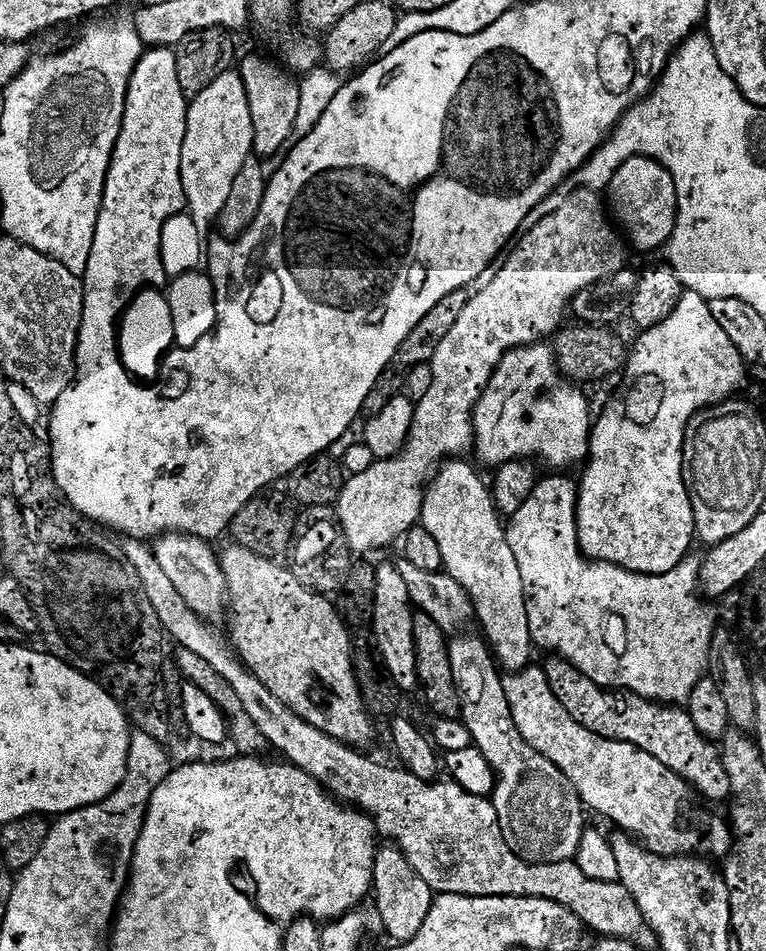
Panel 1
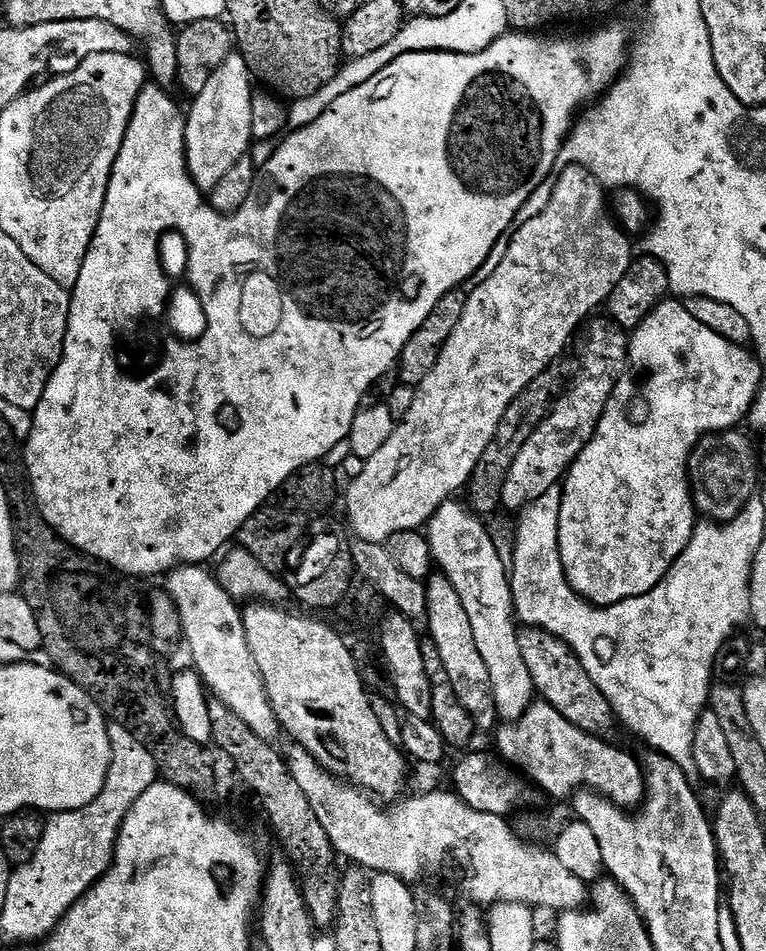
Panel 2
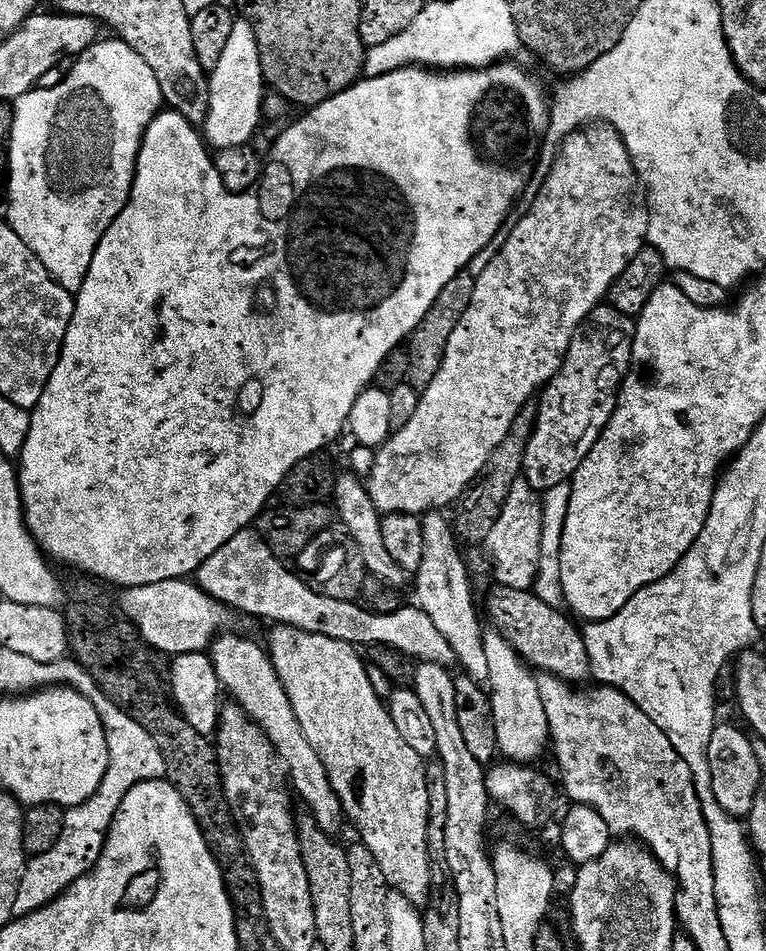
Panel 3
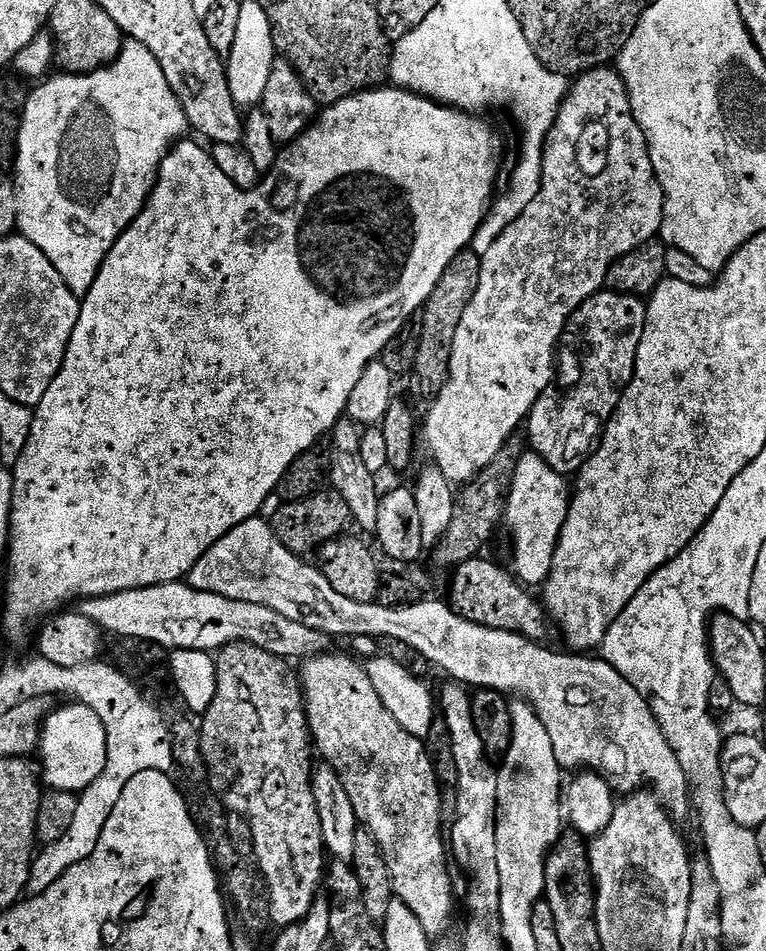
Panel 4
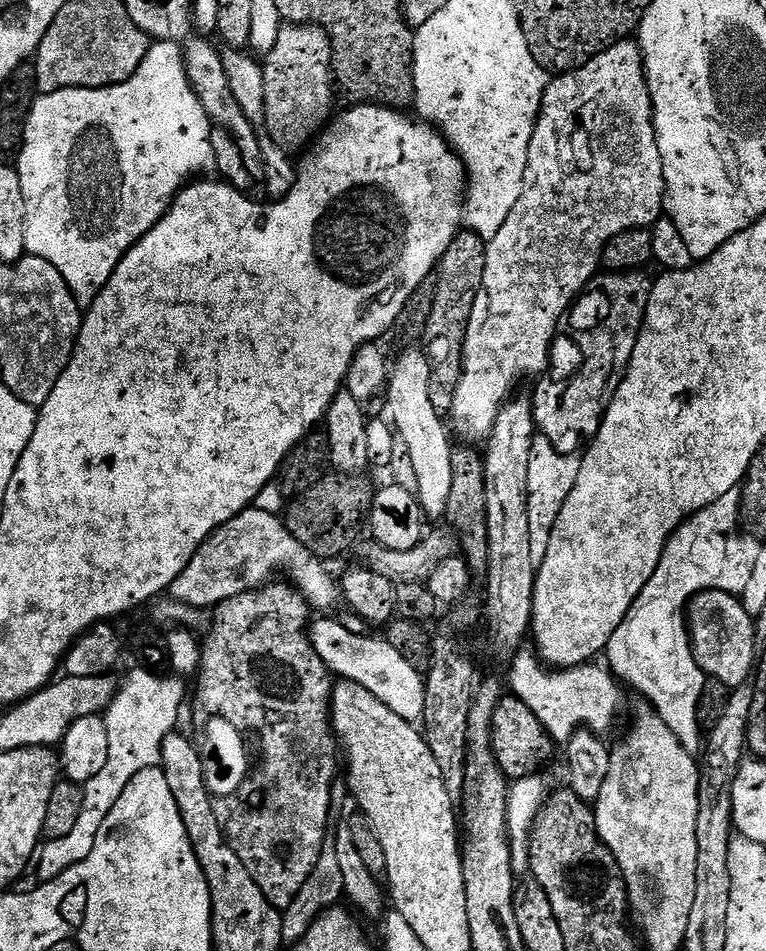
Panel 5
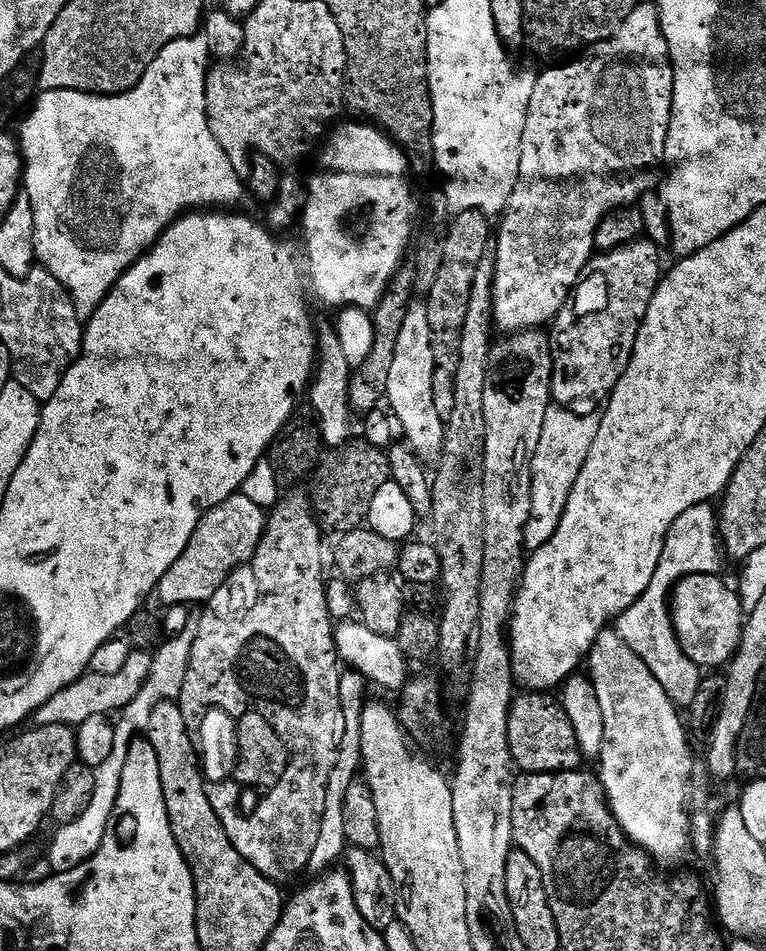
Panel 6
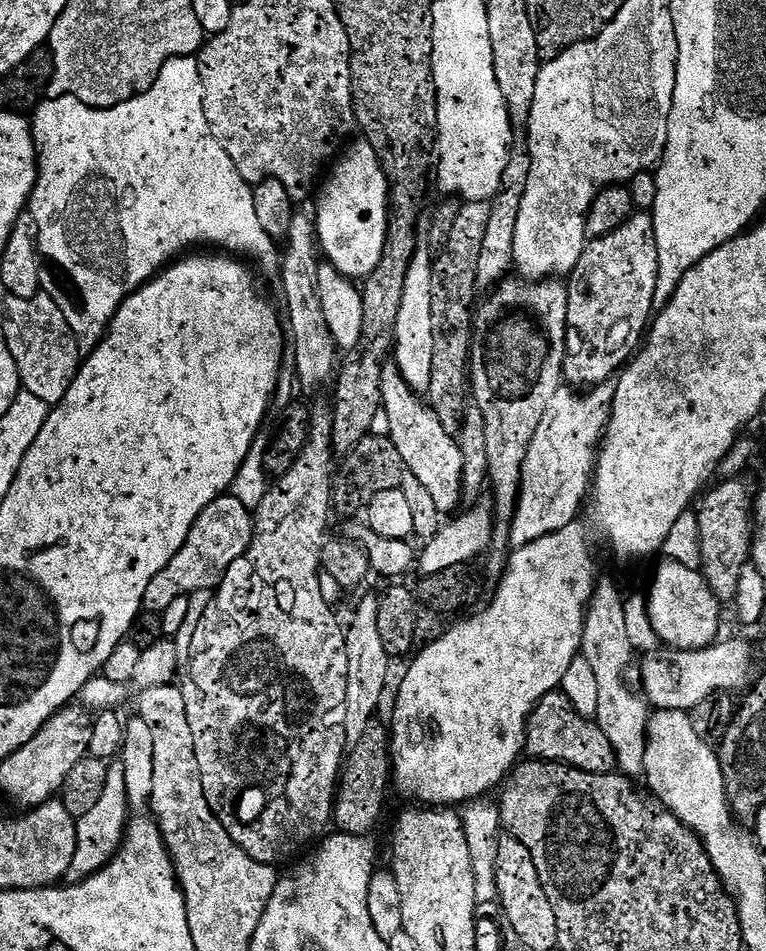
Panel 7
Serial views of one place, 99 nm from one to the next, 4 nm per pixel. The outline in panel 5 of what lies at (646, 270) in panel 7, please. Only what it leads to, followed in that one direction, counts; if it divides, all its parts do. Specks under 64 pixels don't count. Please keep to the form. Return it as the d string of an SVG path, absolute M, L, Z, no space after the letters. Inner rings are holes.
M634 271L634 272L608 272L608 273L607 273L607 274L597 274L597 275L595 275L595 276L593 276L593 278L592 278L592 280L591 280L591 281L590 281L590 283L588 283L588 287L587 287L587 291L585 291L585 292L584 292L584 293L581 293L581 294L580 294L580 296L578 296L578 297L577 297L577 298L576 298L576 300L575 300L575 302L574 302L574 303L573 303L573 306L572 306L572 308L570 308L570 309L569 309L569 312L568 312L568 315L567 315L567 318L566 318L566 325L567 325L567 324L568 324L568 326L569 326L569 328L570 328L570 332L571 332L571 334L572 334L572 338L573 338L573 340L574 340L574 341L576 341L576 342L586 342L586 343L584 343L584 344L583 344L583 346L582 346L582 348L583 348L583 350L584 350L584 351L586 351L586 352L587 352L587 353L586 353L586 354L585 354L585 356L584 356L584 354L583 354L583 352L582 352L582 350L581 350L581 348L580 348L580 346L579 346L579 344L578 344L578 343L576 343L576 342L574 342L574 341L573 341L573 340L572 340L572 339L571 339L571 338L570 338L570 337L568 337L568 336L563 336L563 334L558 334L558 335L556 335L556 336L554 336L554 337L553 337L553 339L552 339L552 344L551 344L551 346L550 346L550 348L549 348L549 349L548 349L548 368L547 368L547 370L546 370L546 372L545 372L545 373L543 373L543 376L542 376L542 377L541 377L541 379L539 379L539 380L538 380L538 381L537 381L537 383L539 383L539 384L538 384L538 386L537 386L537 387L536 387L536 388L535 388L535 390L534 390L534 394L533 394L533 393L532 393L532 401L533 401L533 409L532 409L532 416L533 416L533 423L534 423L534 424L535 424L535 427L536 427L536 428L537 428L537 429L538 429L538 430L539 430L539 431L540 431L540 429L541 429L541 430L542 430L542 432L541 432L541 435L542 435L542 436L543 436L543 437L544 437L544 438L545 438L545 439L548 439L548 440L549 440L549 441L550 441L550 443L551 443L551 445L552 445L552 446L554 446L554 448L555 448L555 449L556 449L556 452L558 452L558 453L562 453L562 454L564 454L564 455L573 455L573 454L574 454L574 453L575 453L575 452L576 452L576 451L577 451L577 450L576 450L576 448L577 448L577 447L578 447L578 446L579 446L579 444L580 444L580 442L582 442L582 444L588 444L588 443L591 443L591 441L592 441L592 438L593 438L593 436L595 436L595 435L596 435L596 432L597 432L597 431L598 431L598 430L599 430L599 429L600 429L600 423L601 423L601 421L602 421L602 420L603 420L603 415L604 415L604 413L606 413L606 412L607 412L607 409L608 409L608 407L609 407L609 405L610 405L610 404L611 404L611 403L612 403L612 399L613 399L613 397L614 397L614 396L615 396L615 394L616 394L616 390L617 390L617 388L618 388L618 386L619 386L619 385L620 385L620 384L621 384L621 382L622 382L622 381L623 381L623 380L624 380L624 376L625 376L625 374L626 374L626 372L627 372L627 371L628 371L628 366L629 366L629 360L630 360L630 358L631 358L631 357L632 357L632 356L633 356L633 352L634 352L634 346L635 346L635 345L636 345L636 340L637 340L637 338L638 338L638 337L639 337L639 336L640 336L640 333L641 333L641 331L642 331L642 329L643 329L643 328L644 328L644 315L645 315L645 314L646 314L646 310L647 310L647 309L648 309L648 293L649 293L649 291L650 291L650 280L647 280L647 278L646 278L646 277L644 277L644 274L641 274L641 273L640 273L640 272L639 272L639 271ZM570 378L571 378L571 380L570 380L570 382L569 382L569 383L568 383L568 384L567 384L567 386L566 386L566 390L565 390L565 392L562 392L562 393L560 393L560 394L559 394L559 396L558 396L558 401L556 401L556 396L557 396L557 394L558 394L558 392L559 392L559 390L560 390L560 388L561 388L561 387L562 387L562 386L563 386L563 385L564 385L564 384L565 384L565 383L566 383L566 382L567 382L567 381L568 381L568 380L569 380L569 379L570 379Z

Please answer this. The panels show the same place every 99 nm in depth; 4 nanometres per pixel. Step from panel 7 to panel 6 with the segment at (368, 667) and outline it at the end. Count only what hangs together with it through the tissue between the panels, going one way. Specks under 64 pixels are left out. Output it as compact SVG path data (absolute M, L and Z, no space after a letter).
M351 670L343 673L341 678L341 715L344 716L344 726L342 735L339 737L336 768L331 771L330 780L326 787L325 812L321 816L318 842L315 843L314 852L307 867L309 873L316 872L312 874L324 874L329 870L335 869L341 863L345 852L346 841L342 830L342 810L344 809L346 790L350 790L350 786L357 783L358 773L362 768L360 758L360 719L366 703L364 688L366 689L366 681L363 676Z

